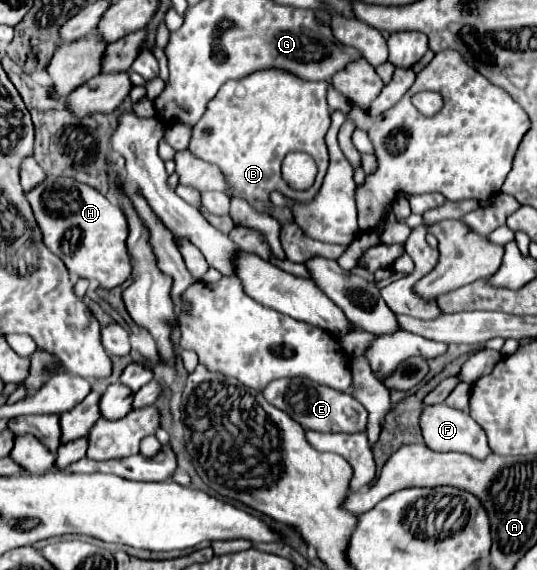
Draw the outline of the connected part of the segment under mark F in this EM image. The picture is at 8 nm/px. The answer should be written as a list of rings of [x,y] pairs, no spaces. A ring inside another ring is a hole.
[[[445,404],[425,406],[419,418],[419,426],[421,426],[425,444],[435,452],[465,452],[475,458],[485,458],[491,452],[483,428],[463,410],[455,410]]]

